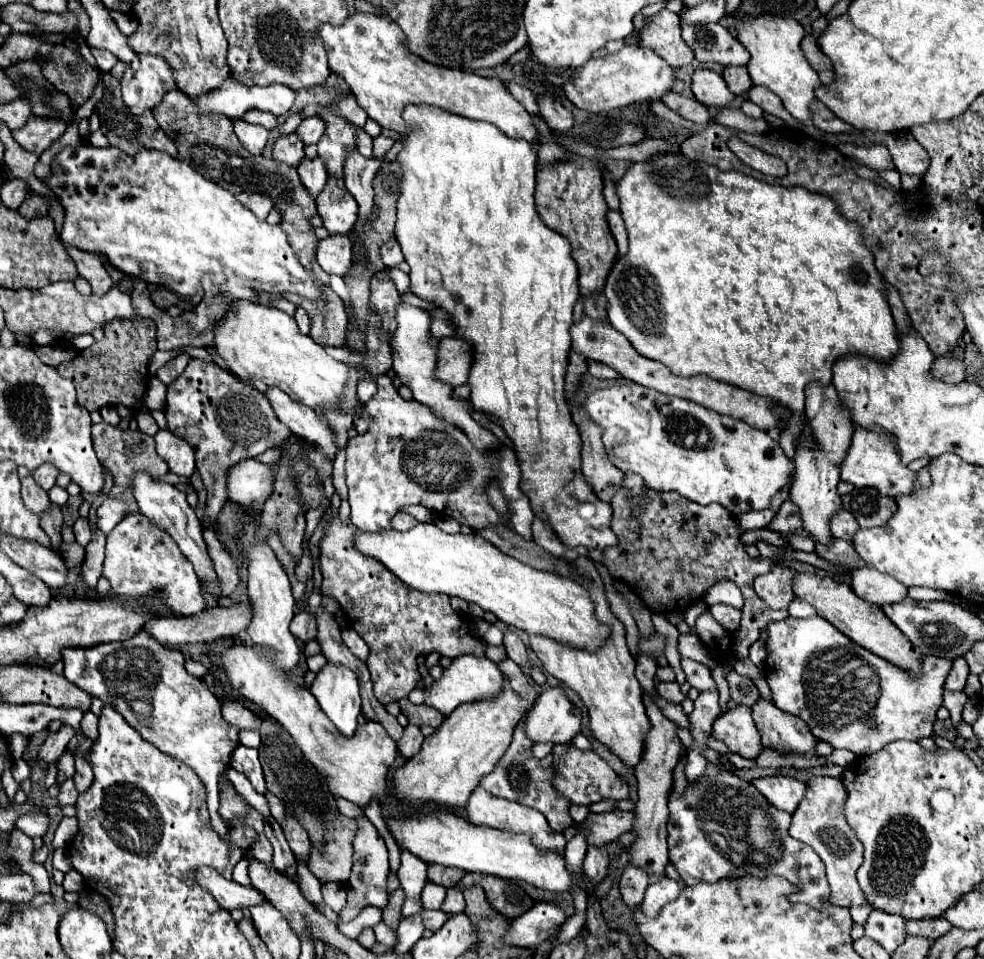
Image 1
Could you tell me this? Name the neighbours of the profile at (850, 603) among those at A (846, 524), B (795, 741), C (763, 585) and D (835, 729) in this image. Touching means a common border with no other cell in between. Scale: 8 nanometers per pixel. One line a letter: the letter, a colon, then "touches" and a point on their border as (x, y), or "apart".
A: apart
B: apart
C: touches (793, 584)
D: touches (870, 651)

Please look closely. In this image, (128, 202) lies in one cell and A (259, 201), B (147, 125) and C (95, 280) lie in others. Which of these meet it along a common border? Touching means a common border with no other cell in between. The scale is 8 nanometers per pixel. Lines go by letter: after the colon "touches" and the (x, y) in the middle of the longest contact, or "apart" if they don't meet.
A: touches (249, 208)
B: touches (144, 148)
C: touches (78, 247)

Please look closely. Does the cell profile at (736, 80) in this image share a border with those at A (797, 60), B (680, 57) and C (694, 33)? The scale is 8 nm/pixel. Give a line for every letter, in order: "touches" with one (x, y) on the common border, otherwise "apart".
A: touches (750, 76)
B: apart
C: touches (736, 64)

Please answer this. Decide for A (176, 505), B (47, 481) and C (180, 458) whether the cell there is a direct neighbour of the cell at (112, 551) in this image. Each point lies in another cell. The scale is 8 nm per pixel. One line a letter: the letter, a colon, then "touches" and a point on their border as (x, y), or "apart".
A: touches (176, 544)
B: apart
C: apart

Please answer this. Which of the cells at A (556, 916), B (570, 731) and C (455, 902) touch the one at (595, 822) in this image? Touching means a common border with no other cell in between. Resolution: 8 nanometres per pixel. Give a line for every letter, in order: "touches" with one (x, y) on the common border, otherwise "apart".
A: apart
B: apart
C: apart

